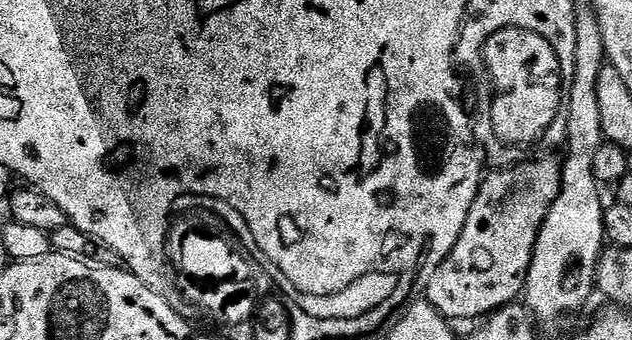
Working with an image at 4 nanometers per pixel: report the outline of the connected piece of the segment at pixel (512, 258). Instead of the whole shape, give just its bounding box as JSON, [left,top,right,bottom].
[425,158,563,321]

